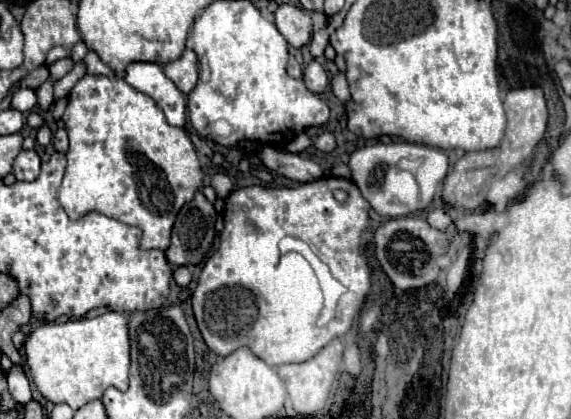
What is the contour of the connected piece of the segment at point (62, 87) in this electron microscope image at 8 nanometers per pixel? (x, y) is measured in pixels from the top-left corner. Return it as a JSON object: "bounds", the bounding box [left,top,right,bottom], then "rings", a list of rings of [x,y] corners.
{"bounds":[53,62,85,100],"rings":[[[83,62],[75,64],[75,68],[73,68],[69,74],[65,74],[61,80],[55,82],[55,90],[53,90],[55,100],[65,98],[65,96],[69,94],[69,90],[75,86],[75,82],[77,82],[81,76],[85,76],[85,64],[83,64]]]}

